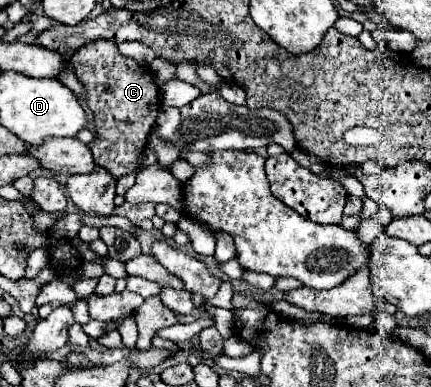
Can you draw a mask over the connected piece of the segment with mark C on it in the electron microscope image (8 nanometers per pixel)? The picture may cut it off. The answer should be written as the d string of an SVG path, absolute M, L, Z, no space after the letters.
M95 40L81 46L71 56L71 66L85 88L85 102L95 116L93 122L97 134L89 144L95 164L107 168L113 178L131 174L139 166L147 136L151 134L161 108L159 88L153 82L151 72L139 66L133 58L123 56L117 44L109 40Z

